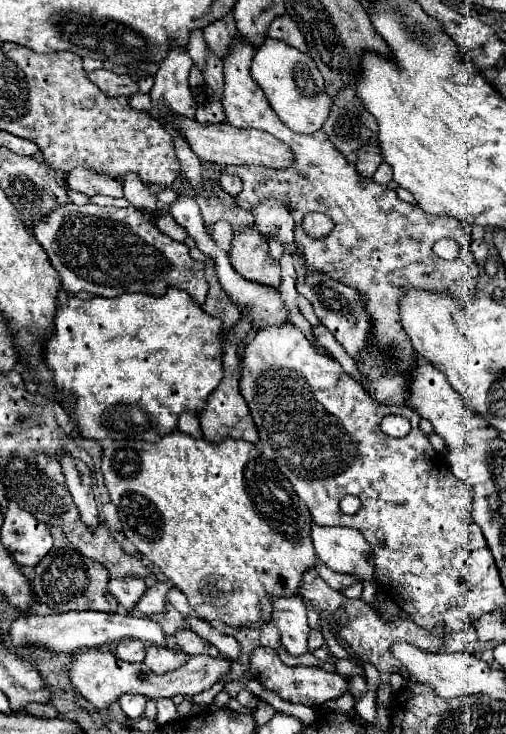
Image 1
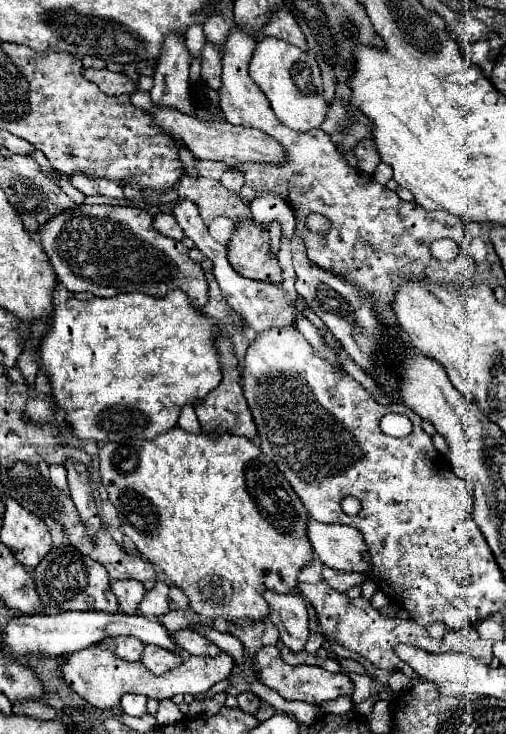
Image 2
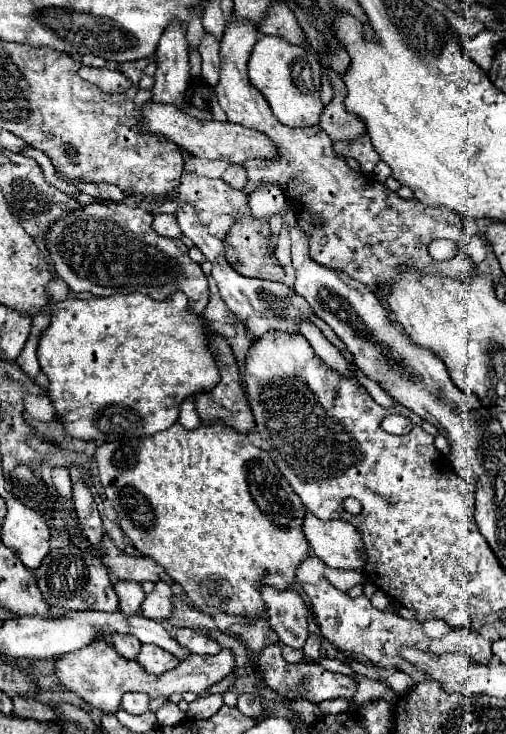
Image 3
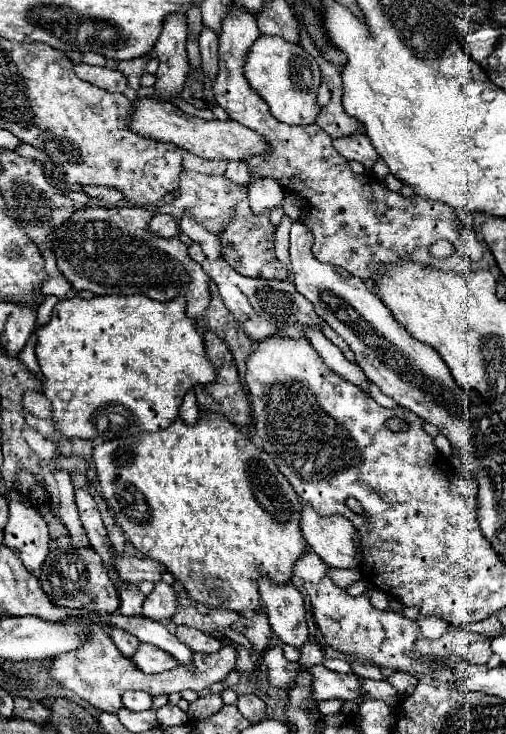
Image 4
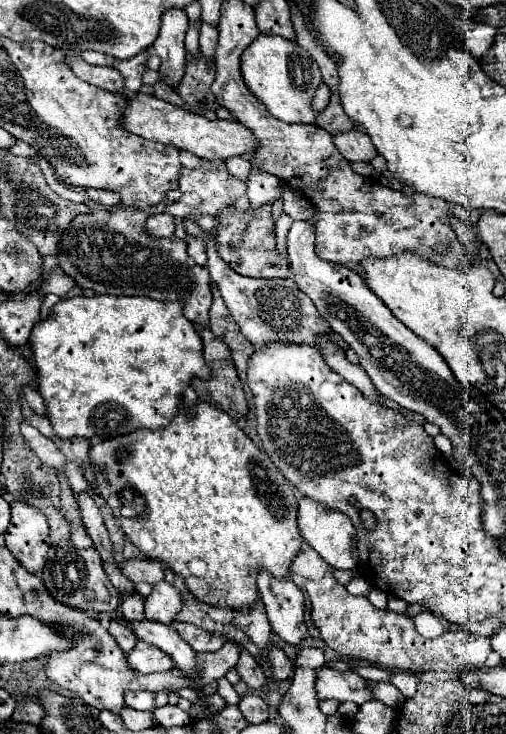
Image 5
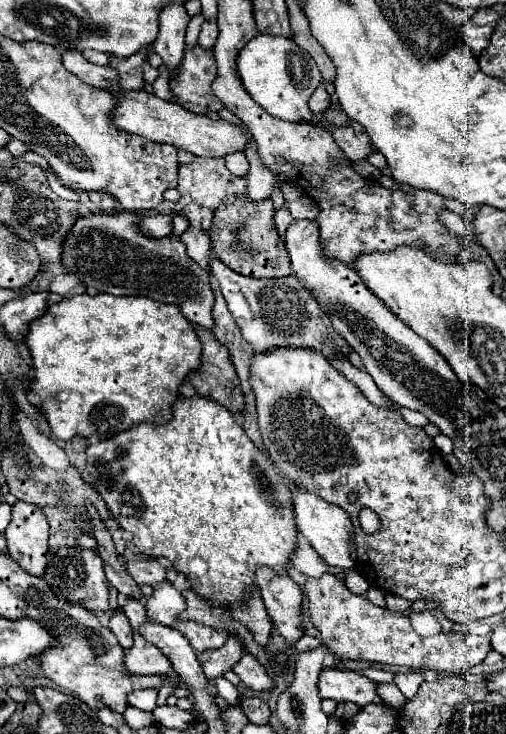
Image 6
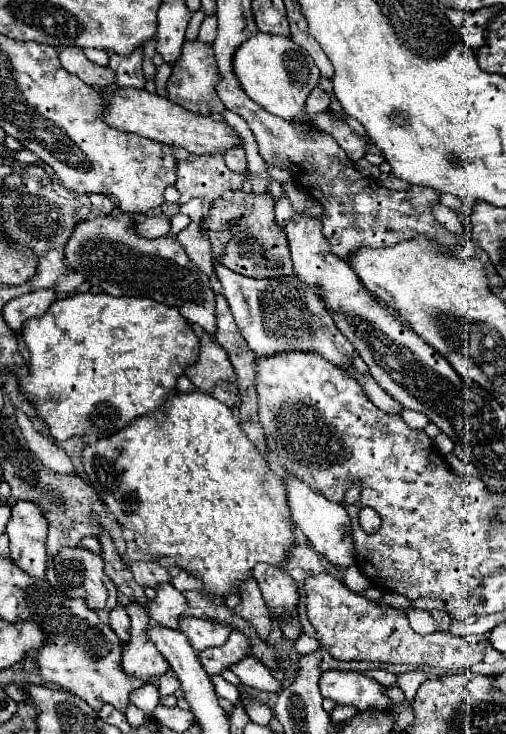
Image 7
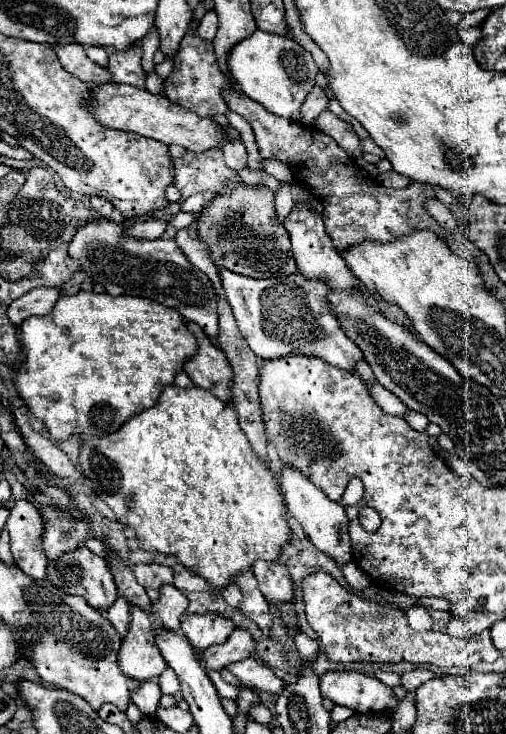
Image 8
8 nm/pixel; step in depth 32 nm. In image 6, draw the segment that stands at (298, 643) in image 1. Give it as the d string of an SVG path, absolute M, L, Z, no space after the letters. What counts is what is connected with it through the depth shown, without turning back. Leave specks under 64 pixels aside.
M258 568L256 586L278 634L290 644L296 644L304 634L302 590L298 584L290 576L274 576L270 568Z

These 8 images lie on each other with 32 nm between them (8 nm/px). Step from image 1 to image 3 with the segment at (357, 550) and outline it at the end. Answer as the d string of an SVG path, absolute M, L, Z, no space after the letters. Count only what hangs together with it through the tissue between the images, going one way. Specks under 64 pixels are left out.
M306 512L304 532L312 546L312 552L330 568L364 570L366 552L360 532L340 520L318 520Z

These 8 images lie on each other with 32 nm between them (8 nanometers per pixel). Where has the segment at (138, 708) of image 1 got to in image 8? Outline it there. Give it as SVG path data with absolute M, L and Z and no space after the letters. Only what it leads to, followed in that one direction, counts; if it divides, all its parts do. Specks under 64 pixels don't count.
M146 680L142 682L142 686L132 694L132 702L146 714L146 716L152 716L158 708L158 702L160 702L160 686L154 682L154 680Z

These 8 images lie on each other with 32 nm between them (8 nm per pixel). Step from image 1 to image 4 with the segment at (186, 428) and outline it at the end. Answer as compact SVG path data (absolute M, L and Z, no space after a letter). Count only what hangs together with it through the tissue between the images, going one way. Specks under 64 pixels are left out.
M190 392L184 396L184 402L180 406L180 420L188 426L194 426L200 418L200 412L198 412L198 406L196 406L196 394Z

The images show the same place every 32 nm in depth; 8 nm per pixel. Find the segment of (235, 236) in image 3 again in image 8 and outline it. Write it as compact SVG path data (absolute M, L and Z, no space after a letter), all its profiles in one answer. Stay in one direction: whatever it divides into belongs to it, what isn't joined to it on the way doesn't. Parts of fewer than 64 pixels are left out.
M238 186L232 188L230 194L214 198L198 218L198 236L210 246L214 264L236 274L250 278L278 278L296 272L288 232L276 220L274 194L266 186Z

